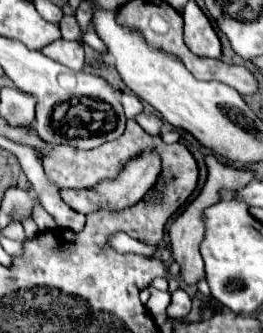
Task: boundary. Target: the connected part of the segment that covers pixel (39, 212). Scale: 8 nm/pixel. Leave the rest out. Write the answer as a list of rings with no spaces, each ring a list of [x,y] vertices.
[[[37,199],[37,203],[33,209],[32,217],[40,232],[52,231],[53,229],[58,228],[55,220],[40,204],[39,199]]]

